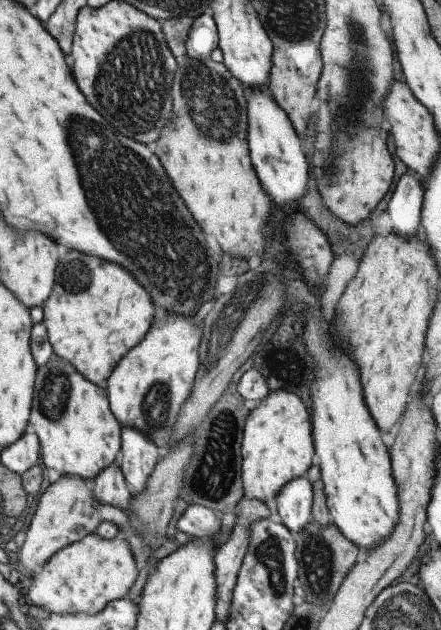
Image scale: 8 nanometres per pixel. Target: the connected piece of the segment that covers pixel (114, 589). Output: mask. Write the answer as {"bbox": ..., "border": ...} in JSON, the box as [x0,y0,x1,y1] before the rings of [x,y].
{"bbox":[28,533,139,614],"border":[[[92,533],[84,538],[61,548],[46,560],[32,576],[32,584],[28,588],[28,600],[38,606],[48,610],[50,614],[98,614],[104,610],[108,602],[116,599],[123,599],[132,588],[136,578],[138,578],[139,567],[130,550],[130,544],[127,540],[114,537],[113,539],[100,538],[98,534]]]}

